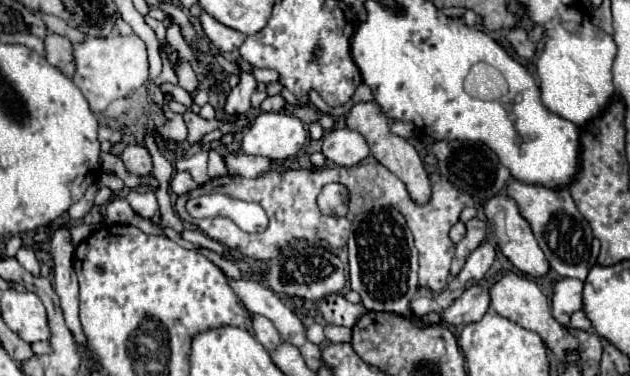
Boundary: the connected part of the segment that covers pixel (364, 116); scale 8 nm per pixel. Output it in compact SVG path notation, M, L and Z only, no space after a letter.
M355 102L349 110L349 114L345 116L345 124L347 124L347 128L357 130L359 134L363 134L363 138L367 140L367 144L371 148L371 154L407 186L407 190L409 190L409 194L415 202L425 204L429 200L431 182L427 178L427 172L423 168L423 162L421 162L417 150L405 138L391 134L387 116L383 114L383 110L375 102Z

